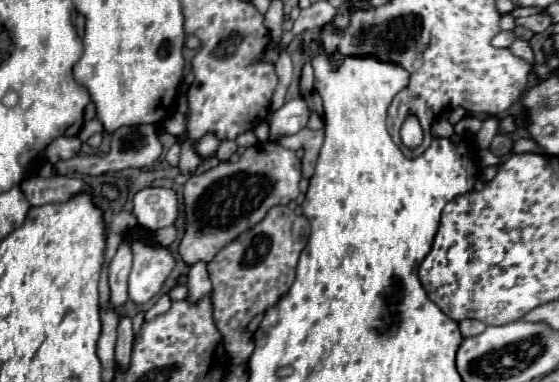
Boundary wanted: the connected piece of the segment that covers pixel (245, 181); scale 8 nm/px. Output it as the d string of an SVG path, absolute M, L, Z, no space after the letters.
M260 141L248 147L240 161L220 163L218 167L188 177L184 183L184 235L178 245L182 261L192 267L194 263L208 263L230 241L238 239L246 229L252 229L274 205L288 205L298 197L300 159L292 149L284 149L276 141Z

